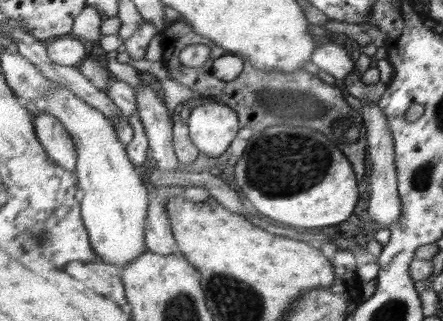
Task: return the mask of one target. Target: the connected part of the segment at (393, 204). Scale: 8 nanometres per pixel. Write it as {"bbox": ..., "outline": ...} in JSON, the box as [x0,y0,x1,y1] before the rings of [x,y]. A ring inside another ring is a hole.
{"bbox":[362,102,401,227],"outline":[[[362,102],[362,118],[367,128],[367,150],[368,156],[372,159],[372,174],[369,177],[370,196],[368,214],[372,220],[389,227],[398,220],[401,213],[401,198],[397,189],[397,170],[395,165],[394,141],[388,119],[379,104]]]}

